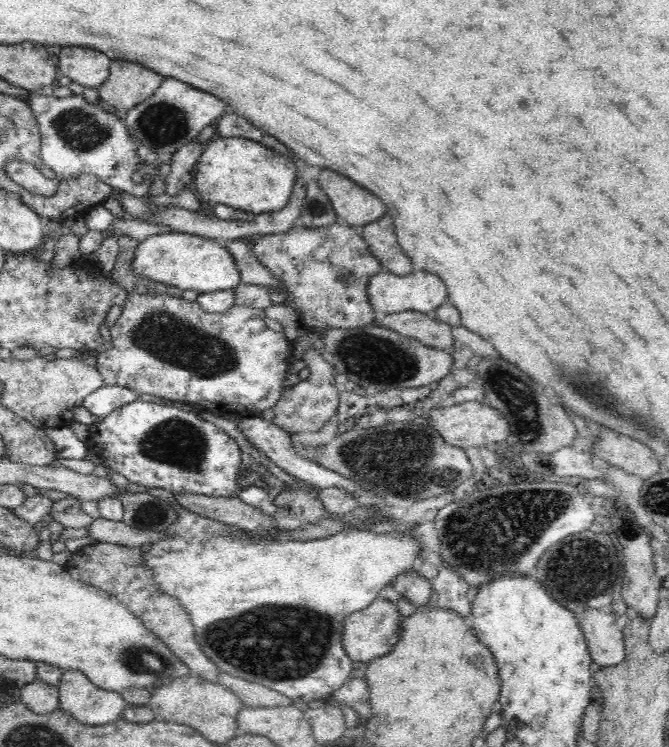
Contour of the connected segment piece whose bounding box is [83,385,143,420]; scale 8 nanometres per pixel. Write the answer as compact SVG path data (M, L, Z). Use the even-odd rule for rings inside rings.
M104 385L98 390L94 390L92 394L88 394L84 398L83 406L101 420L113 410L122 408L122 406L142 397L143 395L139 395L126 387Z

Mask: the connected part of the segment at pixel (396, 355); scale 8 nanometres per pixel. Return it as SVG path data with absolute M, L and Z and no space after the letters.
M373 323L354 328L328 328L324 334L324 345L332 356L337 374L343 374L357 386L378 386L383 391L392 384L404 384L404 388L427 385L450 374L453 356L443 349L428 347L417 339Z

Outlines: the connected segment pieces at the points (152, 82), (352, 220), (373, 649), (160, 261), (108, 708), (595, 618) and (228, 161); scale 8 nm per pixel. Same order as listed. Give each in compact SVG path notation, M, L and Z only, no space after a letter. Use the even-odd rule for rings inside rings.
M110 60L110 64L110 74L98 92L102 101L117 110L128 110L148 100L164 80L154 70L136 62Z
M323 168L317 184L324 190L336 215L346 226L361 229L380 219L386 212L386 206L374 194L335 170Z
M378 597L364 610L347 616L344 623L343 647L354 662L366 662L385 655L400 640L403 633L404 616L400 614L393 602Z
M184 233L156 234L144 239L136 250L134 271L137 277L198 293L235 289L242 282L240 270L228 248L214 239Z
M63 669L62 677L60 680L59 688L59 709L68 712L74 719L79 720L81 723L98 726L112 722L122 717L121 713L127 708L125 700L120 692L106 691L94 685L86 675L80 670Z
M589 608L577 615L577 621L594 664L600 665L600 668L611 667L624 660L623 631L616 627L613 612L604 613L600 609Z
M217 136L212 140L214 142L208 144L205 151L200 155L193 175L193 190L198 198L202 196L204 200L210 200L210 202L202 203L224 204L254 215L277 212L286 207L291 198L297 170L296 165L286 155L280 154L275 149L265 147L264 144L254 142L249 138Z

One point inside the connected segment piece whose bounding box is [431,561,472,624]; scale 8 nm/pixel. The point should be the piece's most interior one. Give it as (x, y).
(451, 590)

